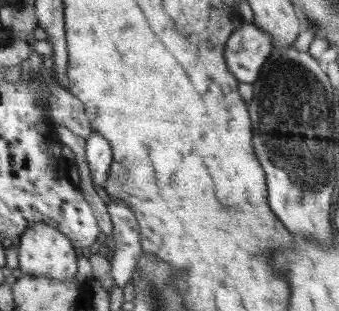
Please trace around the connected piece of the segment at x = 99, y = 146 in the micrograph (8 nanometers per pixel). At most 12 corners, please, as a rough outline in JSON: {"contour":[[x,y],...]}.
{"contour":[[101,134],[86,138],[90,180],[104,186],[112,148]]}

